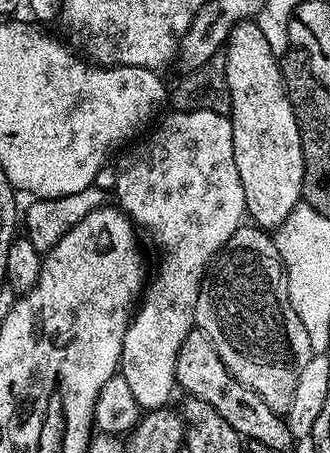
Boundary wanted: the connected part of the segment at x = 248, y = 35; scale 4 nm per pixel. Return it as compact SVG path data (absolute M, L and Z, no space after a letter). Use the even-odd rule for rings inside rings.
M254 19L236 24L225 45L225 73L231 95L233 158L245 190L246 215L264 230L278 230L303 200L303 147L297 118L287 97L279 60Z

